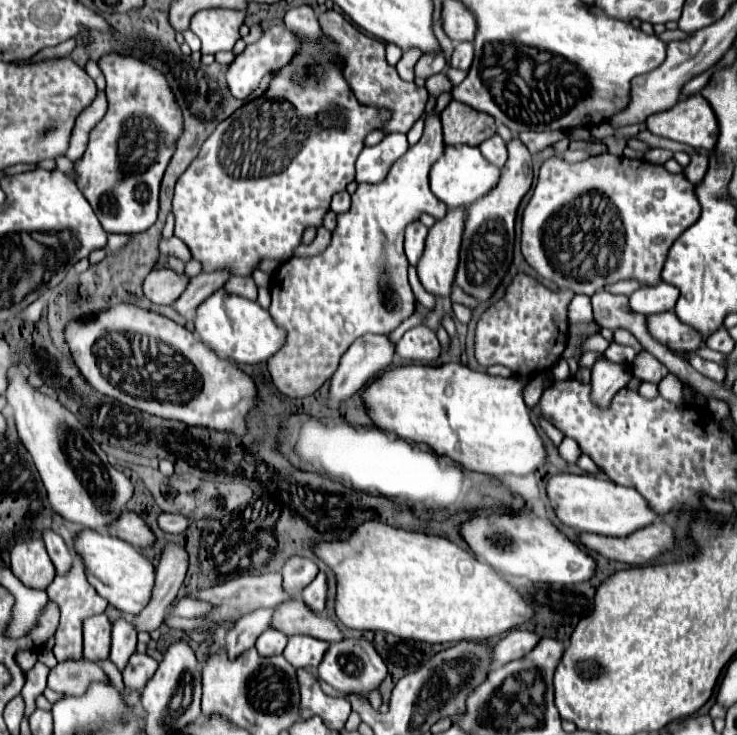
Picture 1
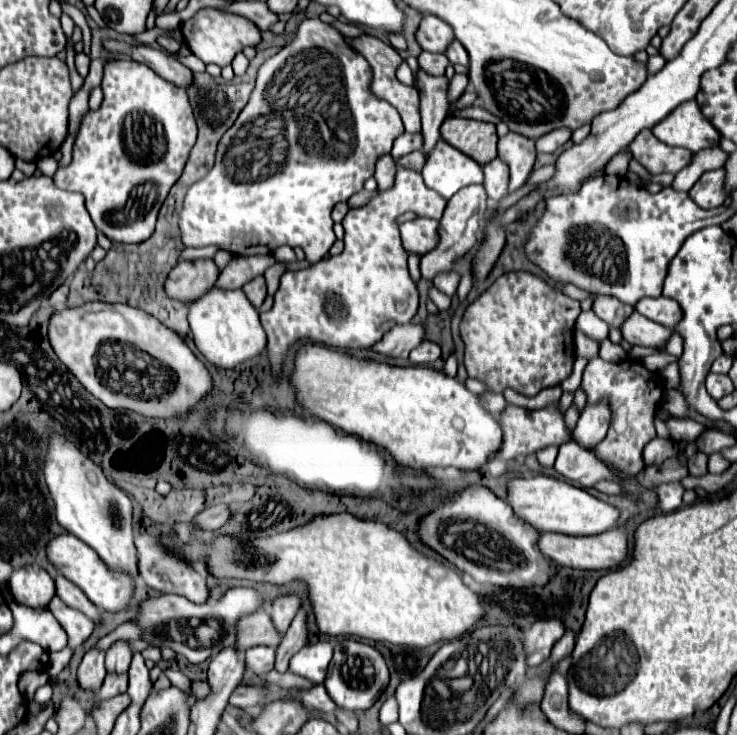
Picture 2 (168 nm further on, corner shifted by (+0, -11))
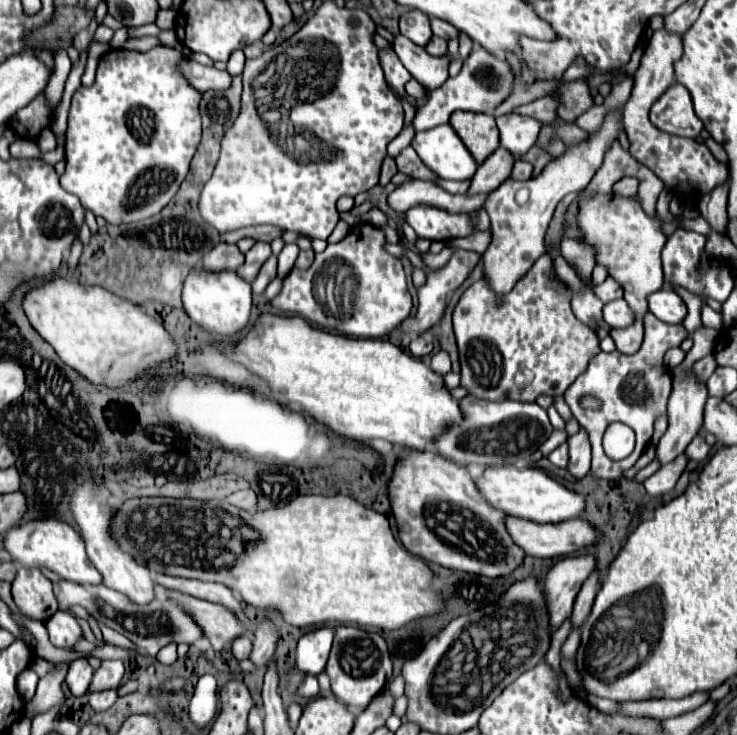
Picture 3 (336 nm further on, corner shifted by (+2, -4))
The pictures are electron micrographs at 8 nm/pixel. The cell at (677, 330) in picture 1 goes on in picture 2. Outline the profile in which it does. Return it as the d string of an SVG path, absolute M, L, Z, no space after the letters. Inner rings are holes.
M634 312L620 328L624 340L628 340L634 346L646 346L646 348L662 348L668 344L672 330L664 328L662 324L656 324L638 312Z

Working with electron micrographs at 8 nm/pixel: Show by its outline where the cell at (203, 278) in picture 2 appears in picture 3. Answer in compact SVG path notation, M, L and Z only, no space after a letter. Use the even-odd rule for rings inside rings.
M220 243L210 253L206 253L206 257L202 259L202 267L210 271L222 271L222 269L236 271L238 265L242 265L242 261L244 261L244 253L240 253L236 245Z

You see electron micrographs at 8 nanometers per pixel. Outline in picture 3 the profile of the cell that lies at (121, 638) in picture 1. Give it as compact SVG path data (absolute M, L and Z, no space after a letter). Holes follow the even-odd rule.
M108 689L108 691L100 691L100 693L92 693L90 695L90 707L94 709L94 711L106 711L106 709L110 709L110 705L114 705L114 701L116 701L116 689Z

